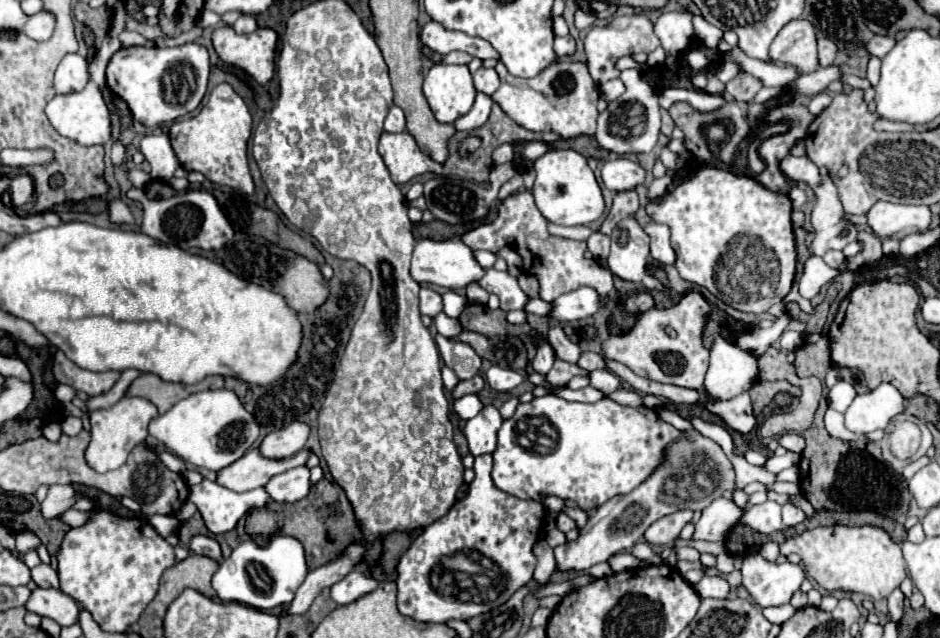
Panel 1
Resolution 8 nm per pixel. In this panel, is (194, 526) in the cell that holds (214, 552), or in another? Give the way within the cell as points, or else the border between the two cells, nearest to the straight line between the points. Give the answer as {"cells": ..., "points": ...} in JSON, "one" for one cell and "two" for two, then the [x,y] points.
{"cells":"two","points":[[188,546],[189,541],[191,541],[191,539],[193,537],[196,537],[197,535],[211,535]]}

